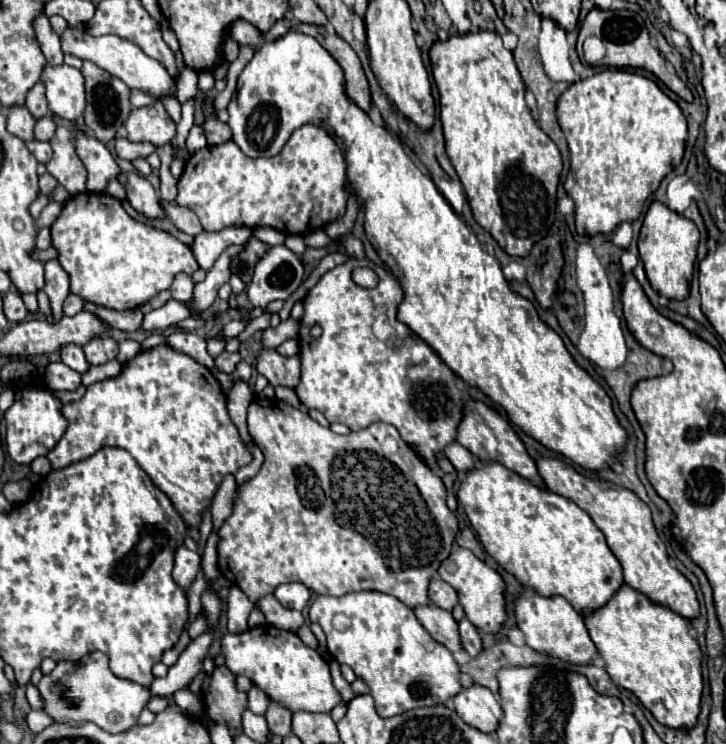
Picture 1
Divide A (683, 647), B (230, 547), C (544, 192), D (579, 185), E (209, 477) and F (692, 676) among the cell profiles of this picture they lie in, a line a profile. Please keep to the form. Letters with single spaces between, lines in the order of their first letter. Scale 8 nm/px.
A F
B
C
D
E

